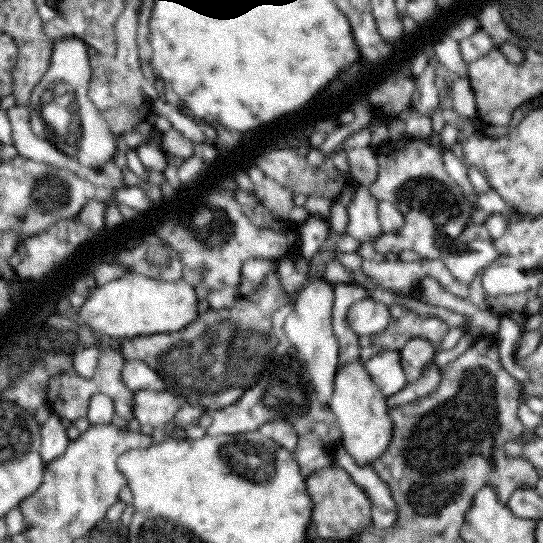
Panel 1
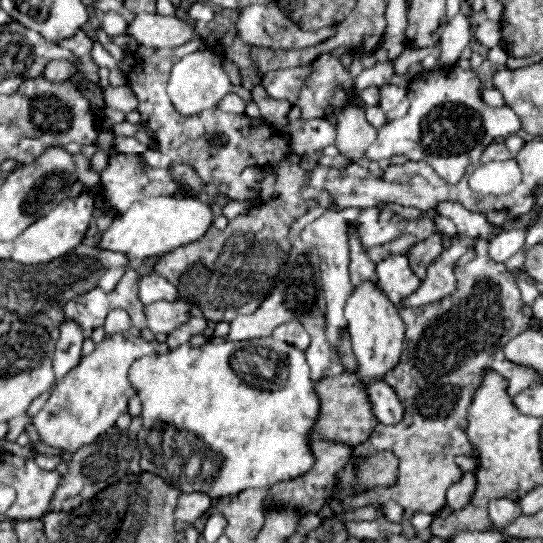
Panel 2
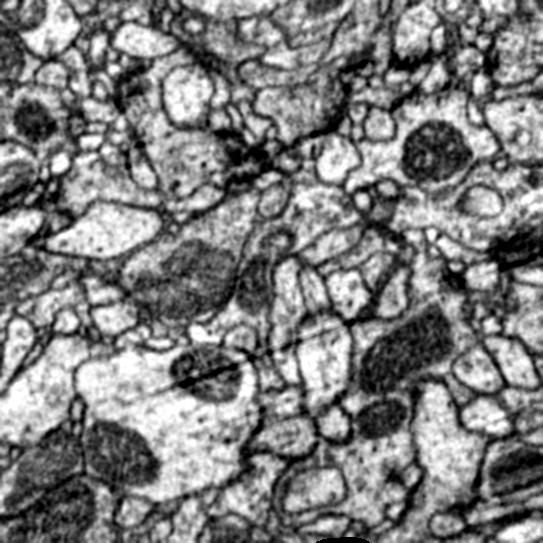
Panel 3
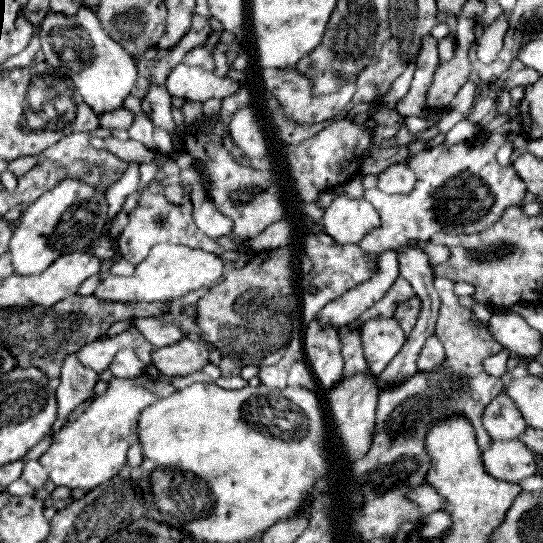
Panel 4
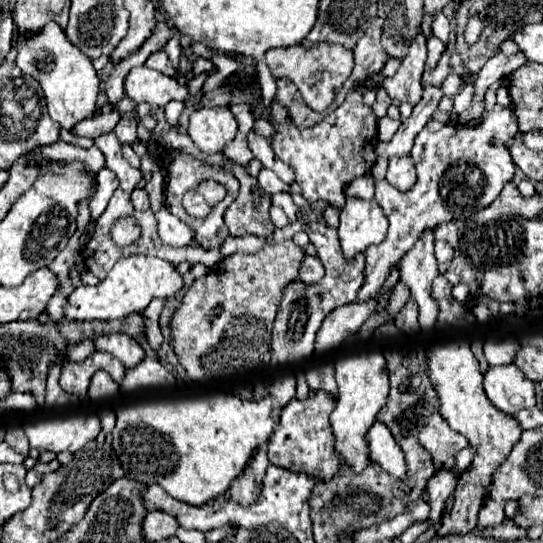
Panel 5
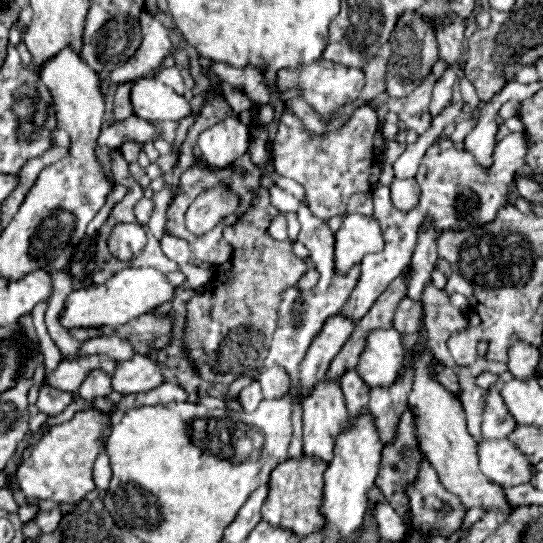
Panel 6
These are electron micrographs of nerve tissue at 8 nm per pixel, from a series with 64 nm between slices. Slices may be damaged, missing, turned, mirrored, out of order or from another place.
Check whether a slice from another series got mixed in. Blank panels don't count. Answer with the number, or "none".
none

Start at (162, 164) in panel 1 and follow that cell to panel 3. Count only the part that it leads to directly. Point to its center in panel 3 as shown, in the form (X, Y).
(101, 40)

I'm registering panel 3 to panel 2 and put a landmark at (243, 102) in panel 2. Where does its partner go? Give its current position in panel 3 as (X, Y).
(229, 117)

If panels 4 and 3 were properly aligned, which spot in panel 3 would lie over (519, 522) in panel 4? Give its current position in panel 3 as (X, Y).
(488, 472)

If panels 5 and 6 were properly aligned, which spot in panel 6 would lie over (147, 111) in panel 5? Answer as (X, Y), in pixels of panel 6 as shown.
(156, 125)

